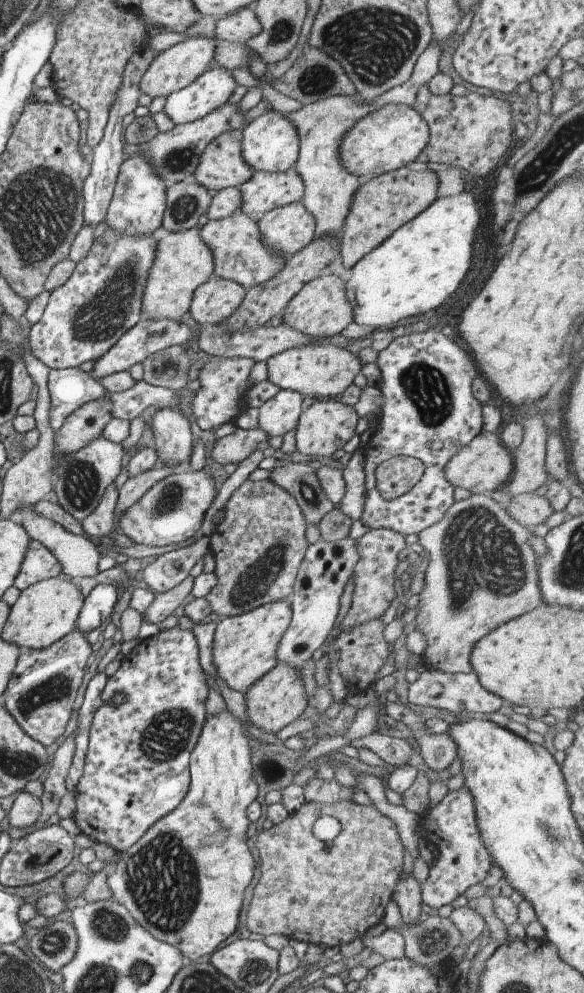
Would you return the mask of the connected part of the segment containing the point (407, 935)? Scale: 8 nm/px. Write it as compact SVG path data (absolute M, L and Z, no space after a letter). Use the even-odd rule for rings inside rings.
M393 900L390 901L386 908L382 923L388 929L395 929L404 938L405 956L420 965L430 966L447 961L449 958L452 958L452 952L458 950L459 942L461 941L458 928L454 926L449 918L441 918L438 915L428 918L425 922L419 921L412 925L404 923L400 909Z

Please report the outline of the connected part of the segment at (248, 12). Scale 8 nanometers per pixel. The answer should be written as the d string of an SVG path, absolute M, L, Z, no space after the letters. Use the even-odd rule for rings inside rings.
M252 6L240 9L220 20L215 19L212 29L219 40L244 44L254 36L260 35L263 30Z

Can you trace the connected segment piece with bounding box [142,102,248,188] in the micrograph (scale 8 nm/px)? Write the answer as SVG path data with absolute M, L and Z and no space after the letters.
M225 103L202 119L192 123L175 125L169 132L159 133L153 141L142 145L142 153L151 160L151 165L165 181L165 186L168 188L196 173L196 168L198 164L201 164L206 148L215 139L218 139L218 136L236 129L242 130L247 125L248 121L245 120L245 114L240 112L239 103Z

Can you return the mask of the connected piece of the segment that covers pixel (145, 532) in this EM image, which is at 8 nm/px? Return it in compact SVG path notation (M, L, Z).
M182 466L176 472L160 480L119 518L119 530L136 544L150 547L178 544L198 536L204 518L216 497L215 481L211 470L191 470Z

